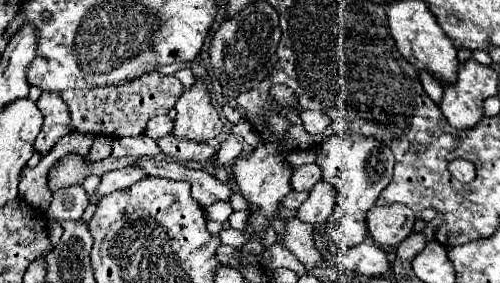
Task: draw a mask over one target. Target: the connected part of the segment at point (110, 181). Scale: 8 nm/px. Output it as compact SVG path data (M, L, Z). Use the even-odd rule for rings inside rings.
M123 167L123 169L115 169L115 171L109 171L101 177L101 185L97 187L97 193L99 197L105 197L117 189L127 189L131 187L133 183L141 181L145 175L141 175L141 167Z

